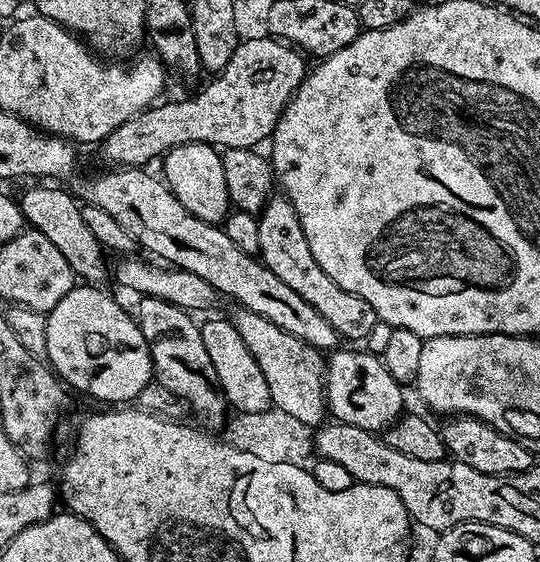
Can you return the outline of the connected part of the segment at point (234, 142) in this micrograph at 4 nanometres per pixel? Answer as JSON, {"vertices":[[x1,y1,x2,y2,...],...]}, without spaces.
{"vertices":[[266,37,267,39,247,39,244,38,240,42,239,48,233,53,233,57,229,61,229,65,221,72,218,72,214,77,207,83,207,87,200,89,197,95,191,96,189,99,179,99,176,103,163,103,160,102,158,105,152,105,147,107,141,113,137,113,137,117,129,117,129,121,125,121,122,125,117,125,117,129,113,129,113,133,109,133,109,137,103,140,101,144,101,150,103,150,103,155,108,159,110,166,112,168,118,169,120,167,142,167,146,168,147,163,151,163,158,160,160,157,167,154,175,147,180,147,181,145,189,145,190,143,207,143,210,147,216,149,226,149,232,147,233,149,245,149,246,147,258,148,260,146,259,142,270,140,271,134,275,131,275,126,277,121,281,117,281,113,287,107,287,102,292,99,295,95,296,89,303,84,303,80,307,78,307,72,309,70,308,60,305,58,304,52,294,48,289,43,283,42,282,39,276,39,274,37]]}

